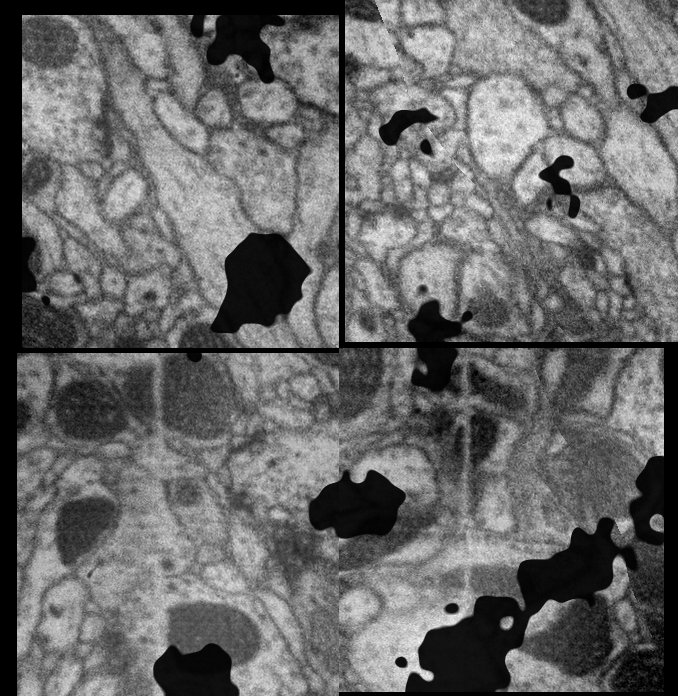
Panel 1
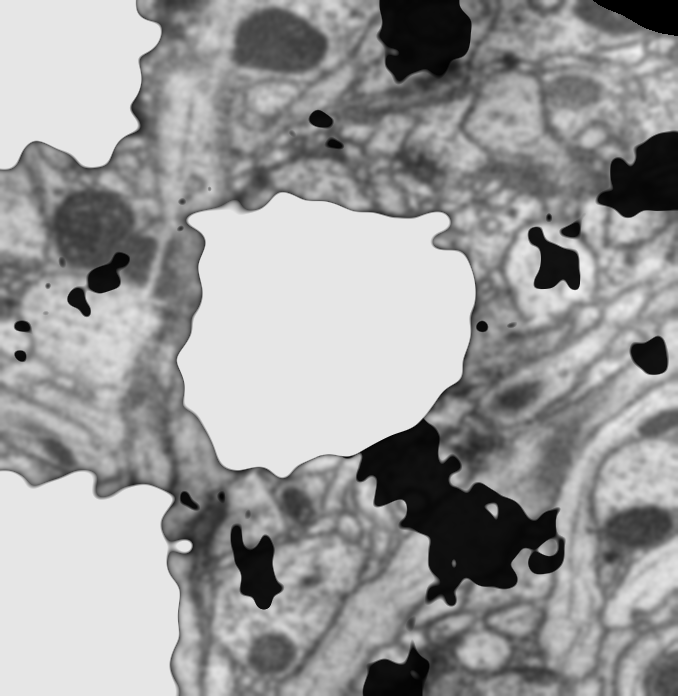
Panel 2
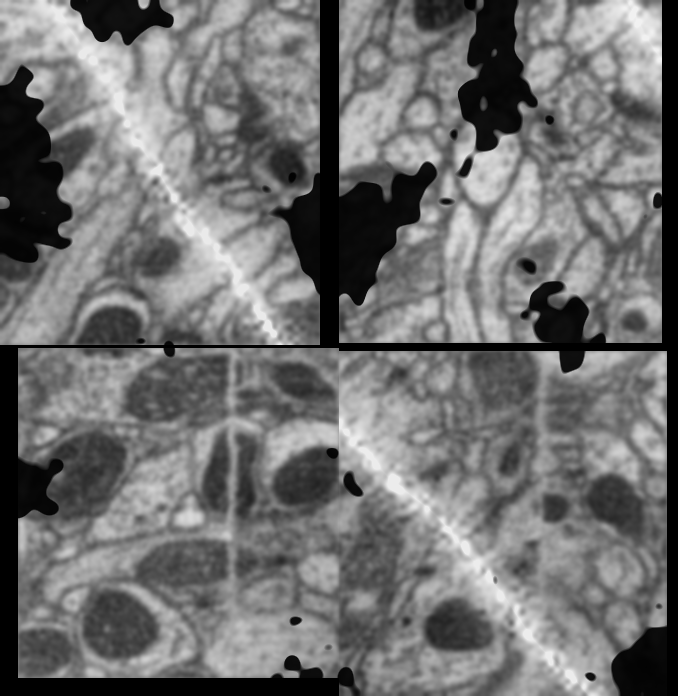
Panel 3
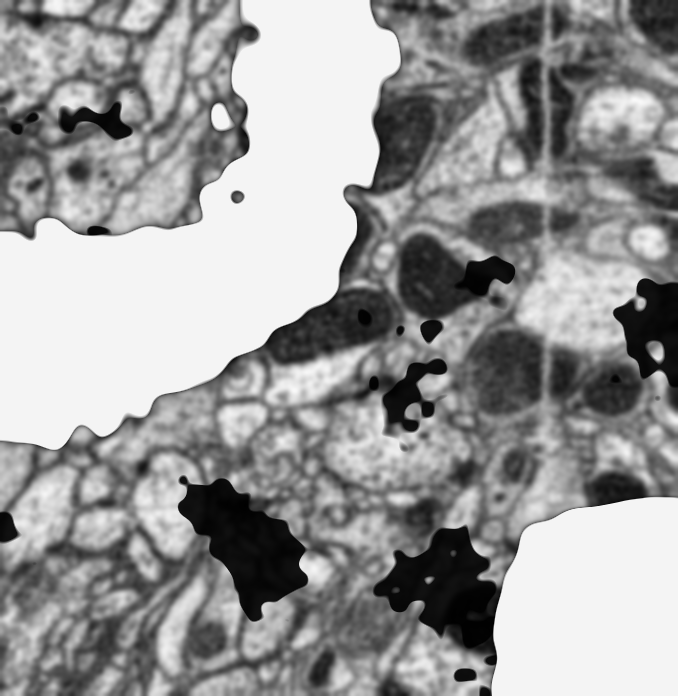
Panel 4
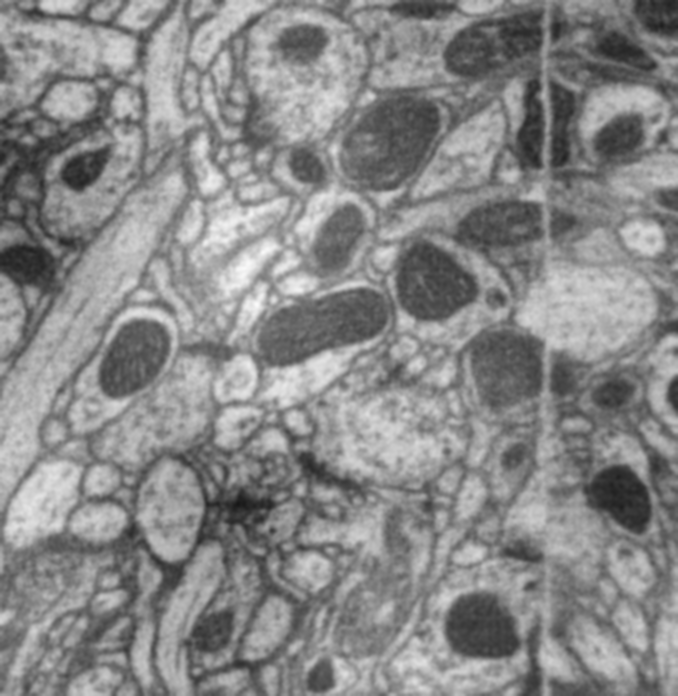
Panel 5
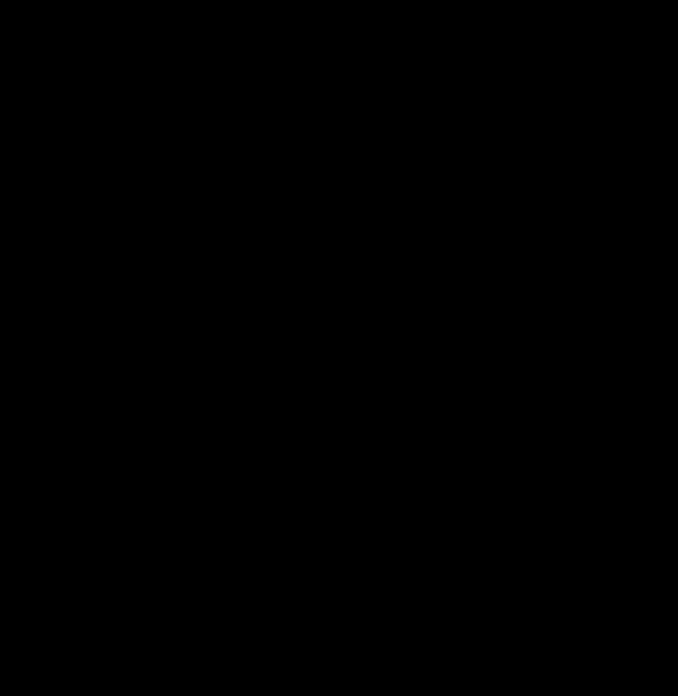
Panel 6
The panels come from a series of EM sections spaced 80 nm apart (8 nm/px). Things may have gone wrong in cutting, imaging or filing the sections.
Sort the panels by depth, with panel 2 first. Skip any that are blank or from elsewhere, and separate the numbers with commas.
2, 1, 4, 5, 3

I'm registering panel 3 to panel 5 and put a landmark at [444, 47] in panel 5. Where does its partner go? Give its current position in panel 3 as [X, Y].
[130, 386]

